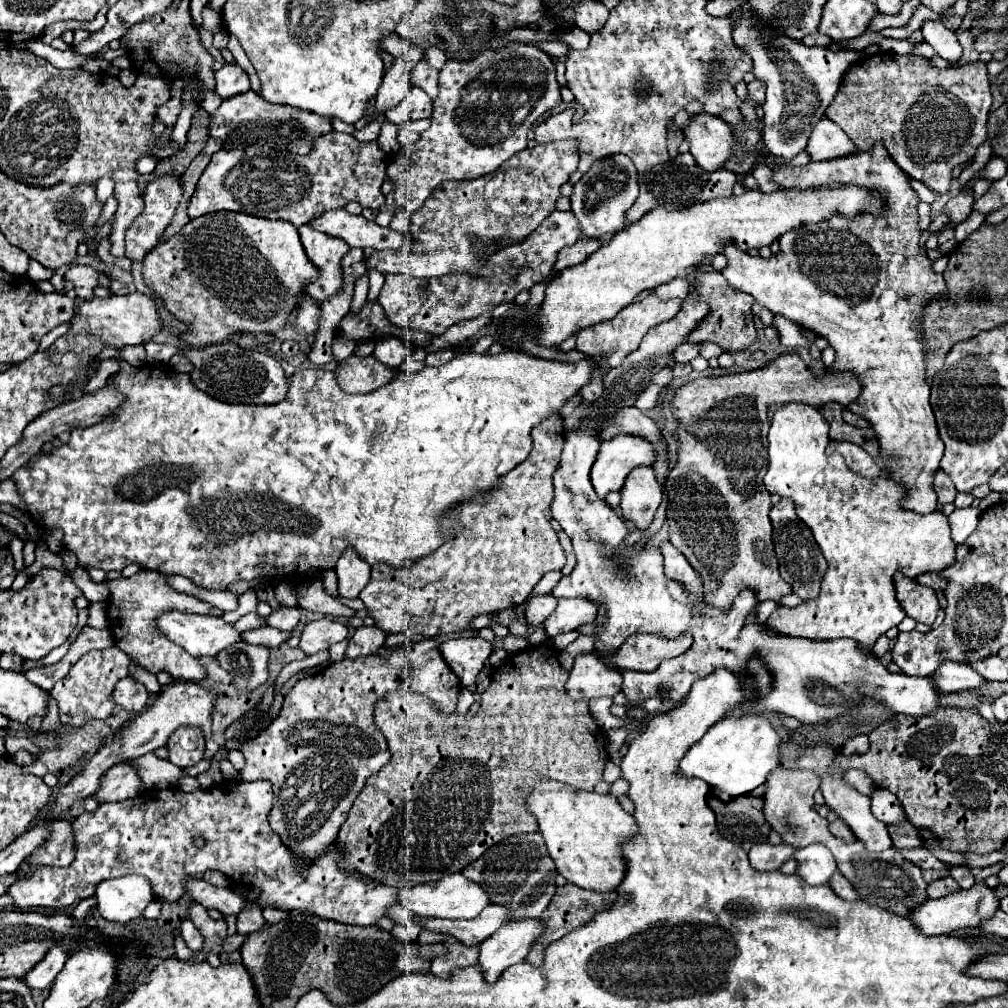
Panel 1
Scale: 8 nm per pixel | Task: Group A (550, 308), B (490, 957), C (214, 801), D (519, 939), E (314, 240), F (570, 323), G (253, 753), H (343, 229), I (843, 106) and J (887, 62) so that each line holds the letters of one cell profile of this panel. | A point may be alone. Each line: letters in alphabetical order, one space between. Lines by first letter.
A F
B D
C
E
G
H
I J

